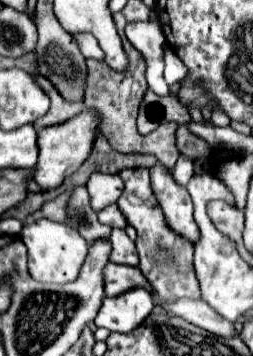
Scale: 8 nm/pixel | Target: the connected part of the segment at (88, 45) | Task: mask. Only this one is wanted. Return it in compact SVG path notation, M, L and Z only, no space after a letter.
M81 34L81 36L73 36L73 38L75 38L75 42L79 44L79 50L81 50L81 54L83 54L85 58L93 58L93 60L103 60L103 58L105 58L103 50L99 48L99 44L97 44L97 40L95 40L93 36Z

